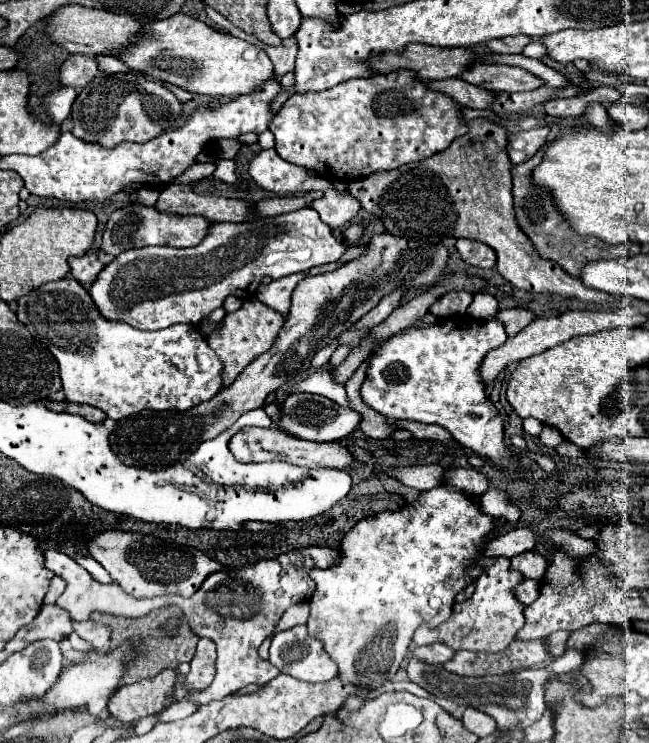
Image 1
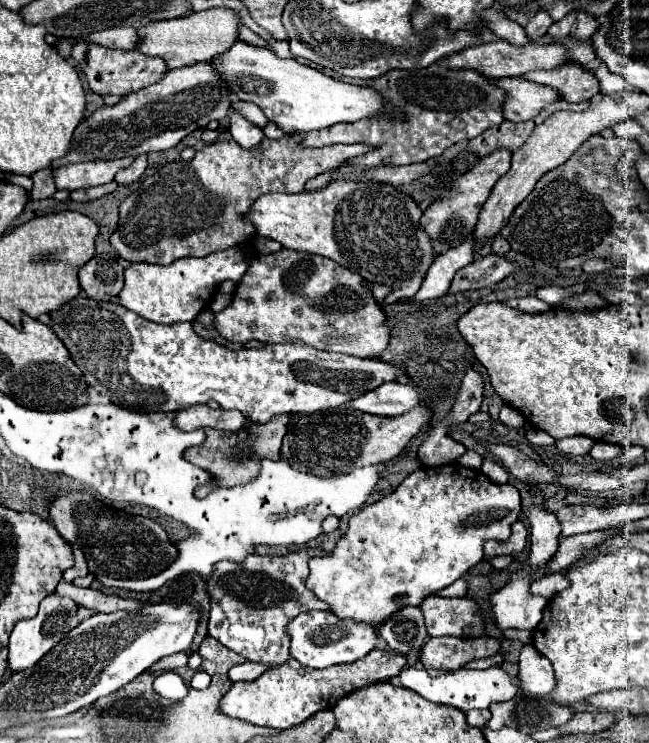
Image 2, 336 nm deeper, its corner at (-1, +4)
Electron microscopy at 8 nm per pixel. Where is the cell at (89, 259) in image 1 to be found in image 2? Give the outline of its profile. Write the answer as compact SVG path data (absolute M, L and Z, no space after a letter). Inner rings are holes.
M95 255L79 271L79 285L95 301L117 299L123 289L123 267L111 255Z

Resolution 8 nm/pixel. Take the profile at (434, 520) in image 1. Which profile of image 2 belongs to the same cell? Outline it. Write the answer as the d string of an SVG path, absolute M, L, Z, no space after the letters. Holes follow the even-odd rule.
M451 463L451 465L441 465L441 467L421 467L419 471L411 473L391 495L383 497L381 501L373 503L373 505L367 505L363 509L359 509L351 519L349 519L349 531L341 537L341 541L335 545L333 553L327 555L327 557L315 557L309 561L309 579L307 579L307 587L325 603L329 603L331 611L337 615L337 617L351 617L351 619L357 619L357 621L367 621L371 623L373 627L379 627L387 617L391 617L391 613L399 611L401 607L407 607L407 605L421 605L425 597L433 595L435 591L443 589L443 587L449 587L453 581L457 581L459 577L463 577L473 565L477 565L481 559L483 559L483 543L487 539L497 539L497 541L503 541L509 537L511 533L511 525L519 519L519 513L521 513L521 497L519 497L519 491L517 487L513 487L511 483L505 483L505 485L497 485L493 483L487 475L483 475L481 471L475 471L475 469L467 469L459 463Z

